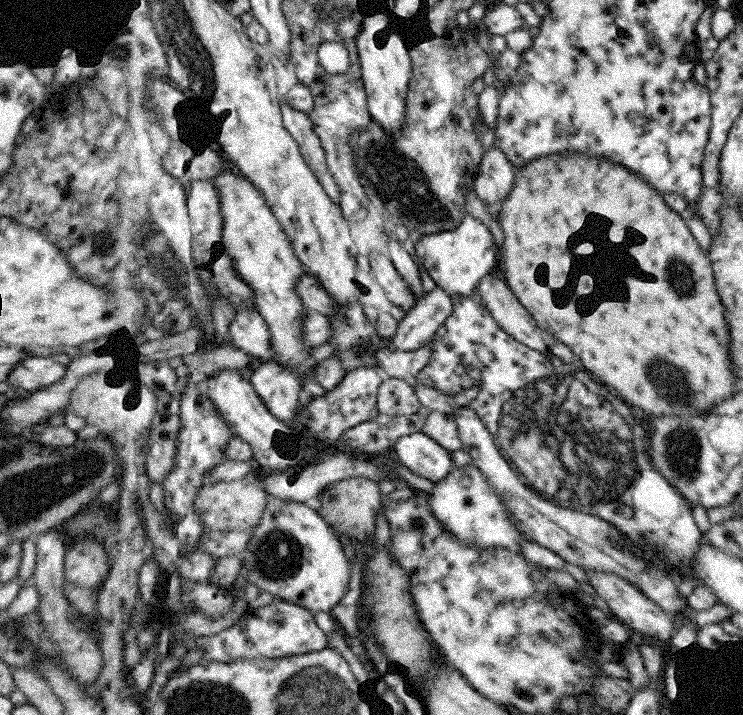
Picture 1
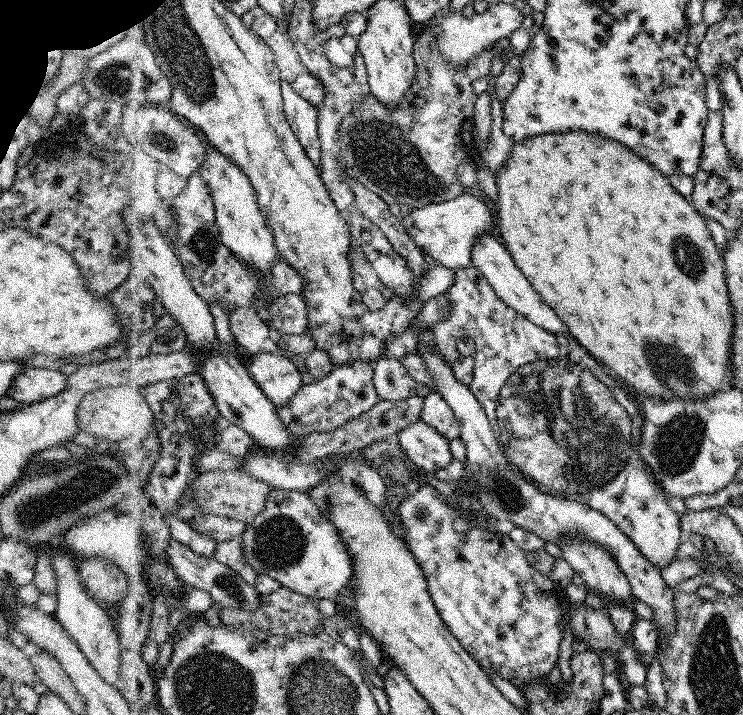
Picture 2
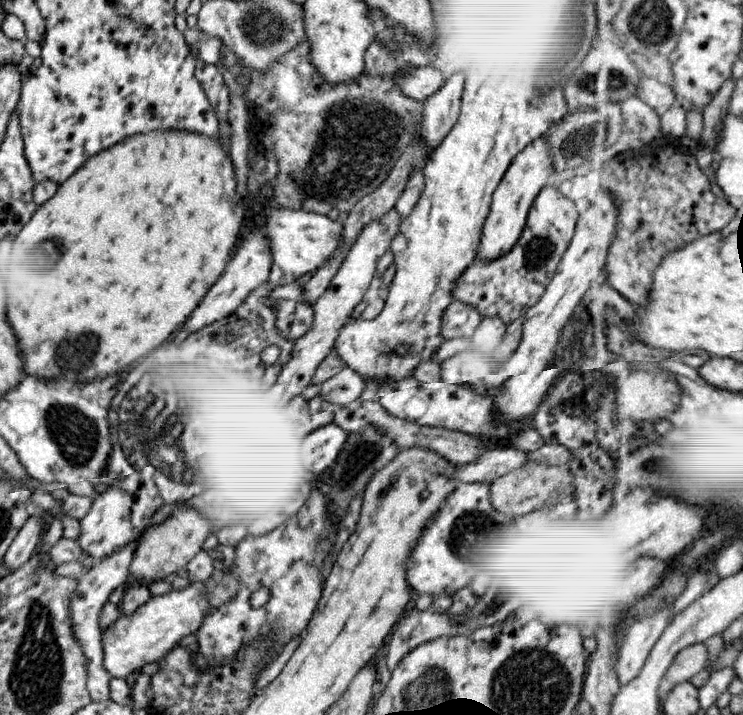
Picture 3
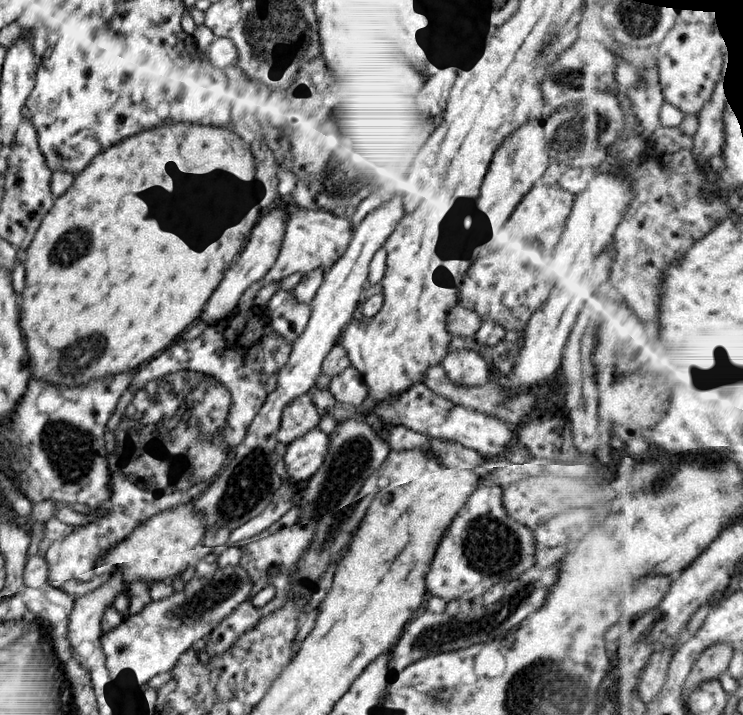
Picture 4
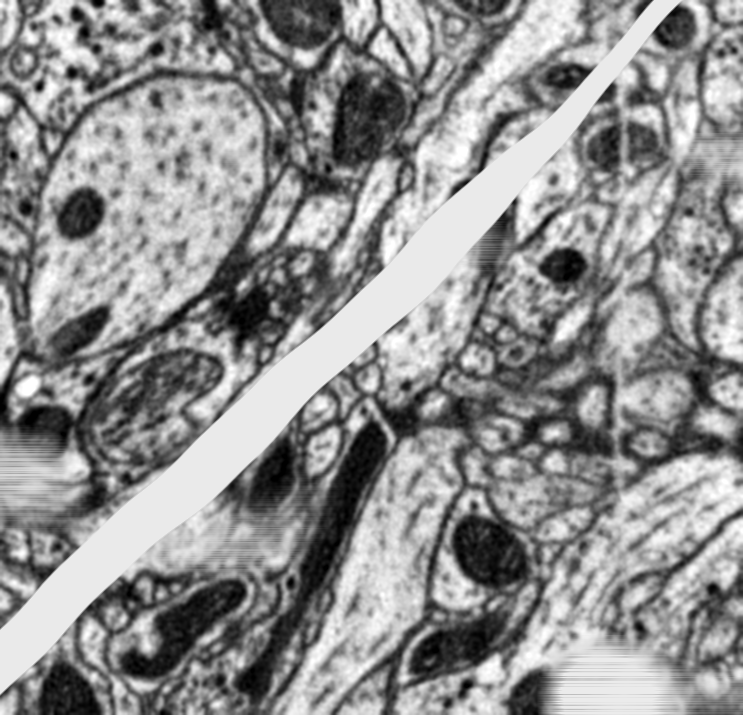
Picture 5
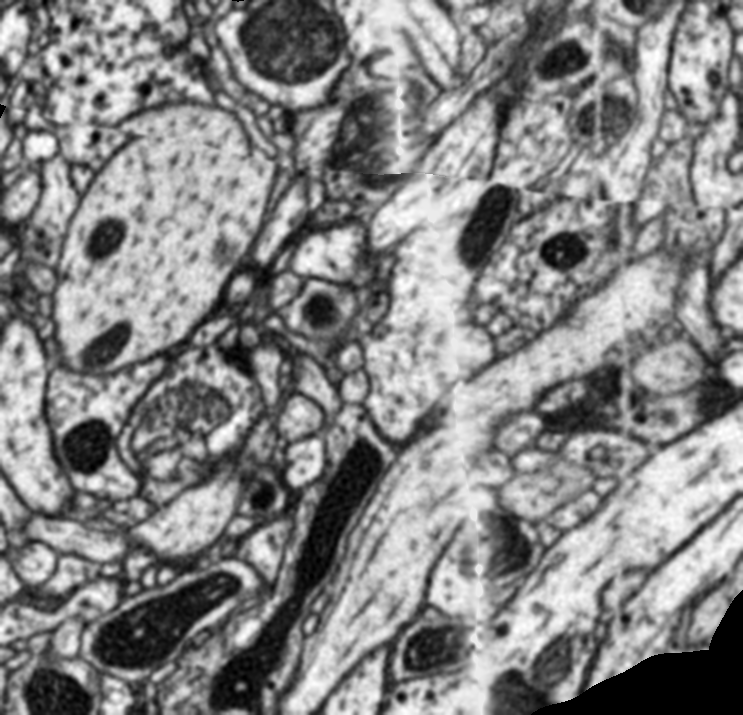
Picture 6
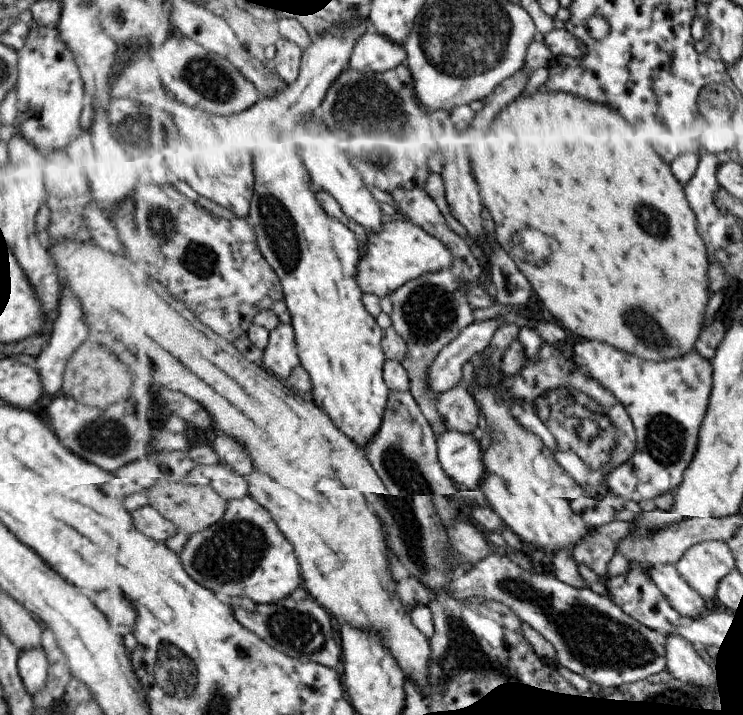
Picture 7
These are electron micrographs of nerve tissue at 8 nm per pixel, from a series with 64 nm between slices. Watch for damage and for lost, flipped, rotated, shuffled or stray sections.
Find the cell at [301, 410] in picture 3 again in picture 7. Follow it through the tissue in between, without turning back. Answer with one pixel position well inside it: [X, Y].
[460, 413]

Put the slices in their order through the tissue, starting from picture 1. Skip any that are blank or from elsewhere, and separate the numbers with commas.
1, 2, 3, 4, 5, 6, 7

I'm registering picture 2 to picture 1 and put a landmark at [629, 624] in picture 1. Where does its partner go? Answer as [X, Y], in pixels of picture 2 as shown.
[603, 600]

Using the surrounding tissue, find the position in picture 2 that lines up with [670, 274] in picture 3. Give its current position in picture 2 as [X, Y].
[54, 273]

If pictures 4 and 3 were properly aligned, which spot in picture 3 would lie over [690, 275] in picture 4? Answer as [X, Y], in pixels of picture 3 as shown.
[690, 278]

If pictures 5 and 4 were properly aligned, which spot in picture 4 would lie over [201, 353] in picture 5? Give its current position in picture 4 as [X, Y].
[206, 380]

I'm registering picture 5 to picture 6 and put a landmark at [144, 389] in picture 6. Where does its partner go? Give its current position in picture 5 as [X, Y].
[119, 368]

